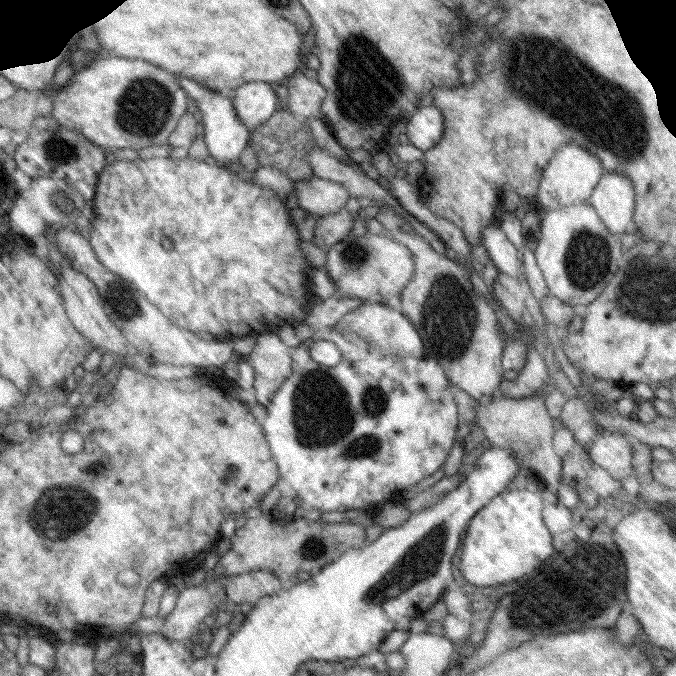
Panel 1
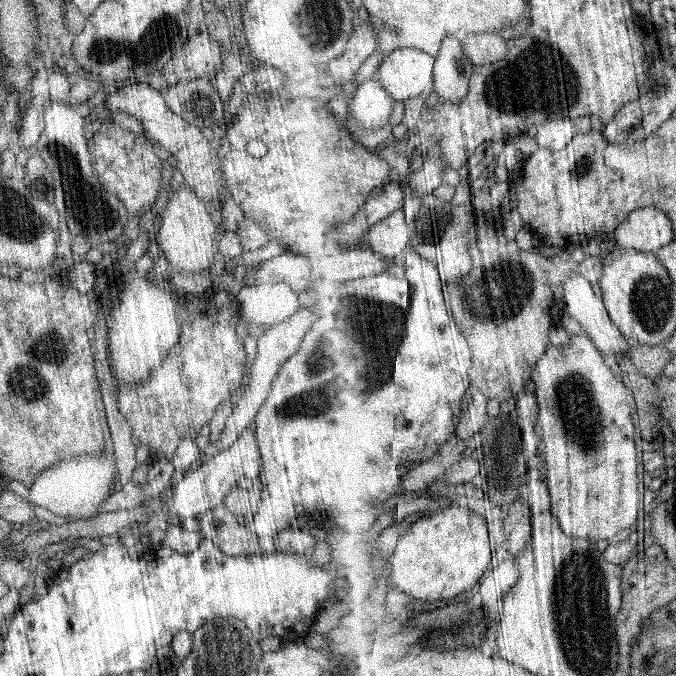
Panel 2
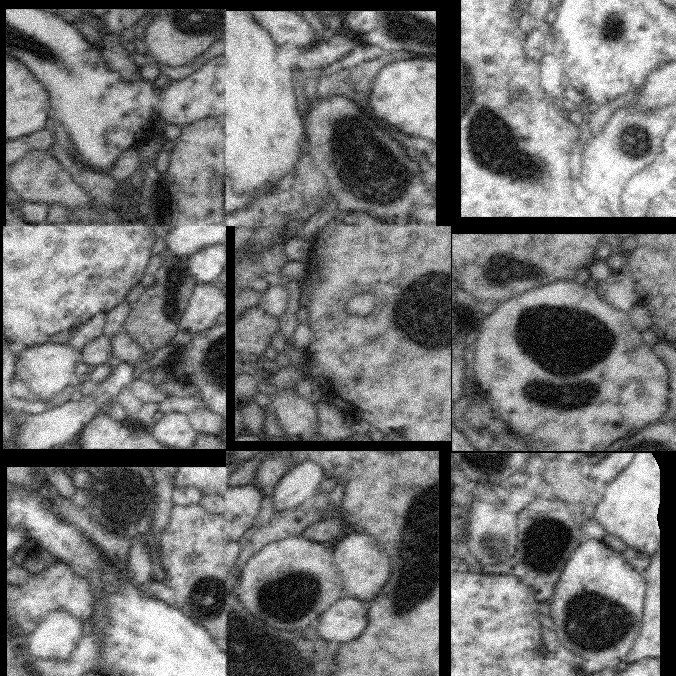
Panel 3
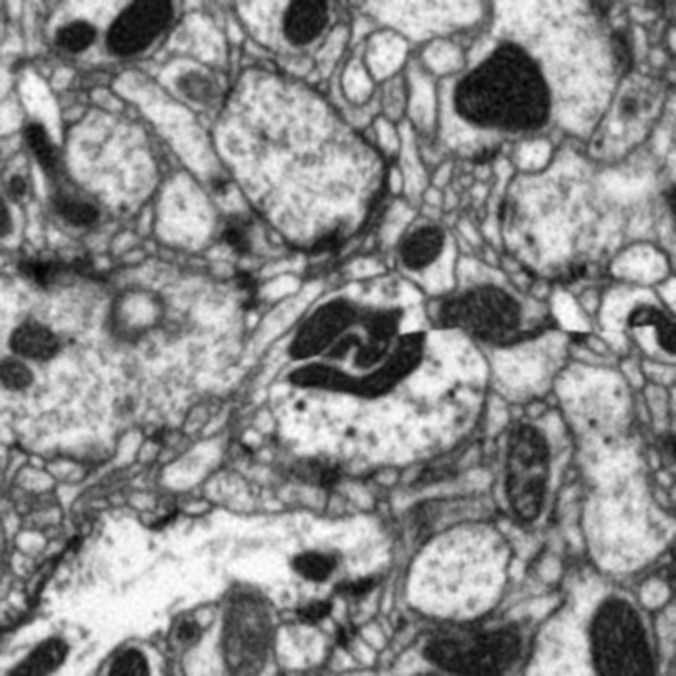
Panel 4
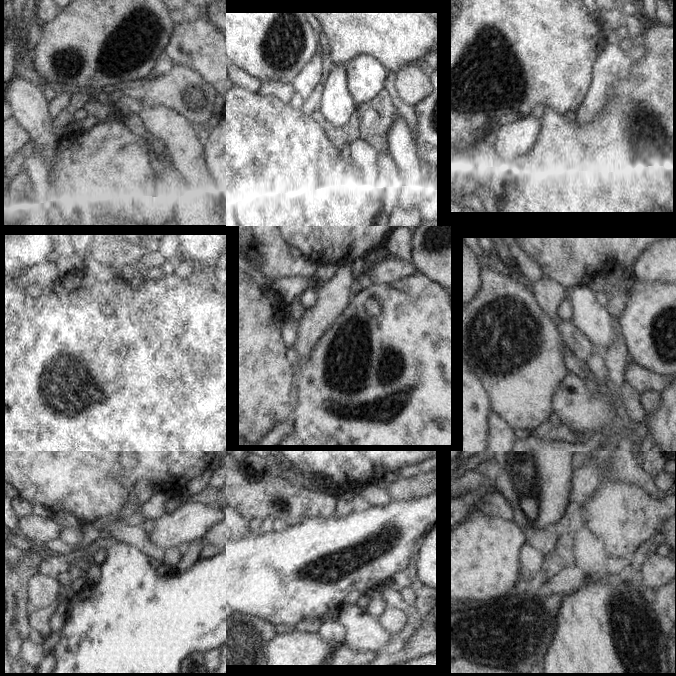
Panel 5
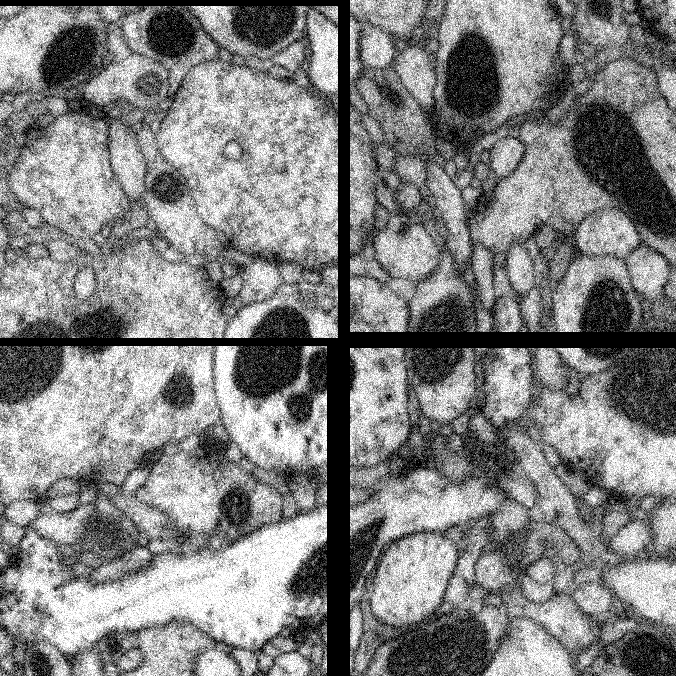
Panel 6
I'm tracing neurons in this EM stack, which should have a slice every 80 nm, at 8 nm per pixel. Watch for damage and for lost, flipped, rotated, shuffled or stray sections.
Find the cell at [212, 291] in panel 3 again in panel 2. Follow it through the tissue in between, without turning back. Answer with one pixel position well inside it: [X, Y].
[483, 49]

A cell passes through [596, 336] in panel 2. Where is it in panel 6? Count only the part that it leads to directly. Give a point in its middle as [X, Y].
[519, 267]

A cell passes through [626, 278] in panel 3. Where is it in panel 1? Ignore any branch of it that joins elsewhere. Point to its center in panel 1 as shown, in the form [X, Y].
[270, 360]

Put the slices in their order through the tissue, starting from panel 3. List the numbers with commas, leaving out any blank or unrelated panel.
3, 6, 1, 5, 4, 2

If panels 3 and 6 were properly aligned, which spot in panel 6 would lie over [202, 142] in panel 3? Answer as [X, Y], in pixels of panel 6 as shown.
[544, 411]

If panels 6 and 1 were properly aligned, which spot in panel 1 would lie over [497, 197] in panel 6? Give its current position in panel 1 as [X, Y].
[434, 170]

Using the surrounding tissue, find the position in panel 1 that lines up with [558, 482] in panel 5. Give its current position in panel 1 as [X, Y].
[545, 439]

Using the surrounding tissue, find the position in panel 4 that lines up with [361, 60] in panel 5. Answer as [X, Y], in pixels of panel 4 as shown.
[384, 32]

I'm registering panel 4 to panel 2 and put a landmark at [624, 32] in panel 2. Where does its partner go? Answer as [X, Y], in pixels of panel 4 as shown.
[600, 48]

